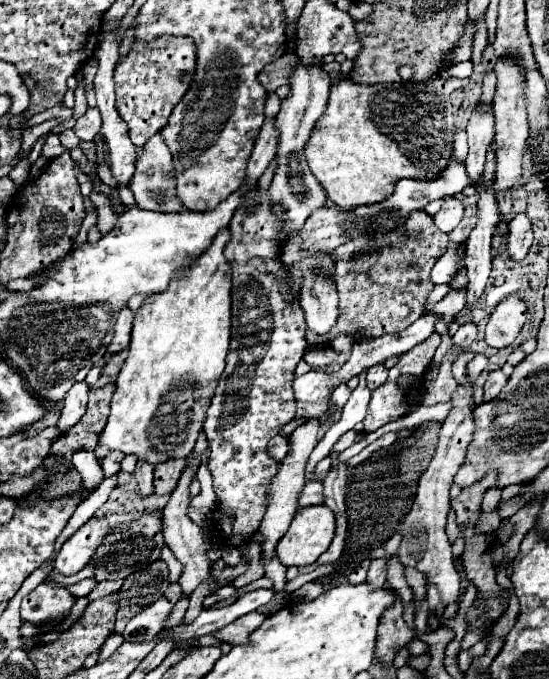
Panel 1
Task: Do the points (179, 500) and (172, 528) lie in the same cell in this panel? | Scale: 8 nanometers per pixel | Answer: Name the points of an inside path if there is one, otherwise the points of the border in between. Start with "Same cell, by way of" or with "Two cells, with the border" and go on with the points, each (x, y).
Same cell, by way of (170, 517)

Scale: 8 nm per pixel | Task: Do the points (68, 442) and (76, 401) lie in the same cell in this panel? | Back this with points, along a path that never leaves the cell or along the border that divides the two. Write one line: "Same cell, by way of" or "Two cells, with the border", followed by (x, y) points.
Two cells, with the border (61, 433), (65, 433), (65, 431), (79, 423), (82, 416), (87, 412), (90, 388)

